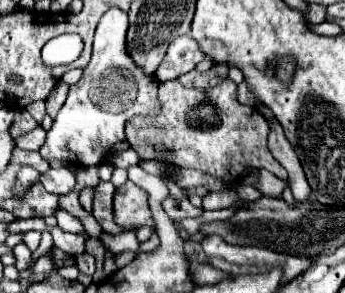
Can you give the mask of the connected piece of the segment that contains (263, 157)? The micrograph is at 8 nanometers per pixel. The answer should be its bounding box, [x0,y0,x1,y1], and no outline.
[125,78,287,184]

